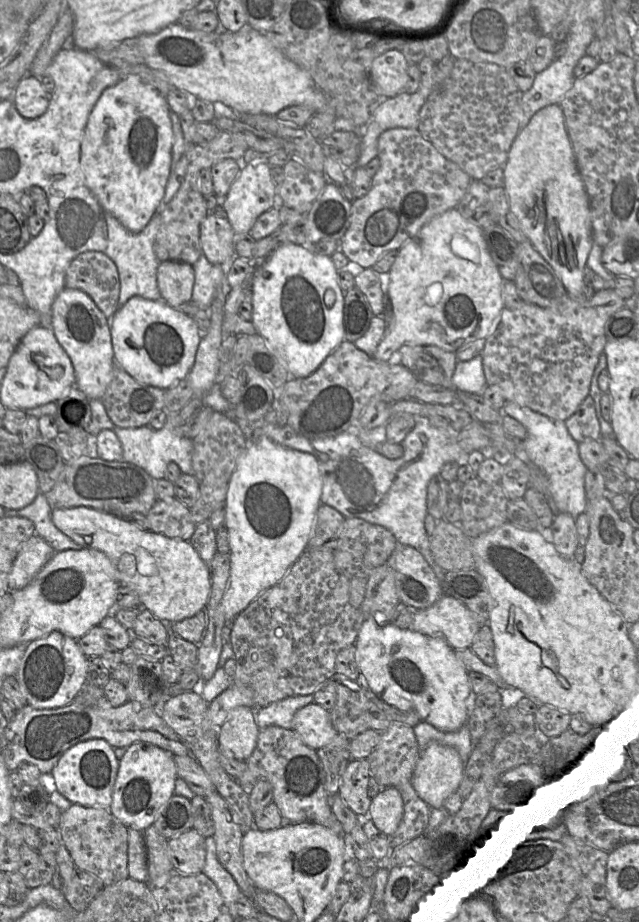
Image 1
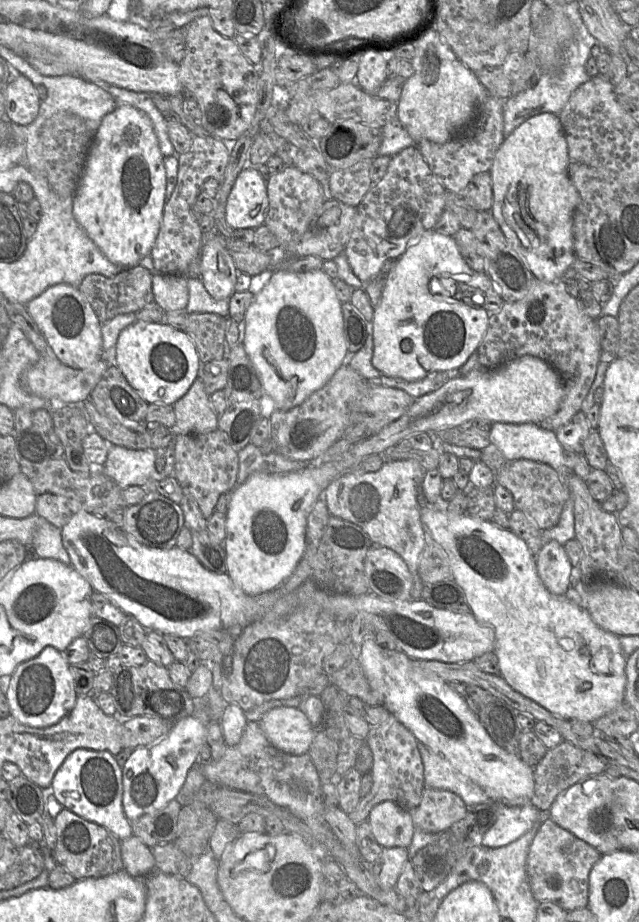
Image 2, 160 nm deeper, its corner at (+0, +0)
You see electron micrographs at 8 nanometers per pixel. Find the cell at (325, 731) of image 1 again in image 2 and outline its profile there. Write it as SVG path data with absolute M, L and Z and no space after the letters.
M290 707L268 711L259 724L275 748L296 756L308 752L317 731L301 710Z

